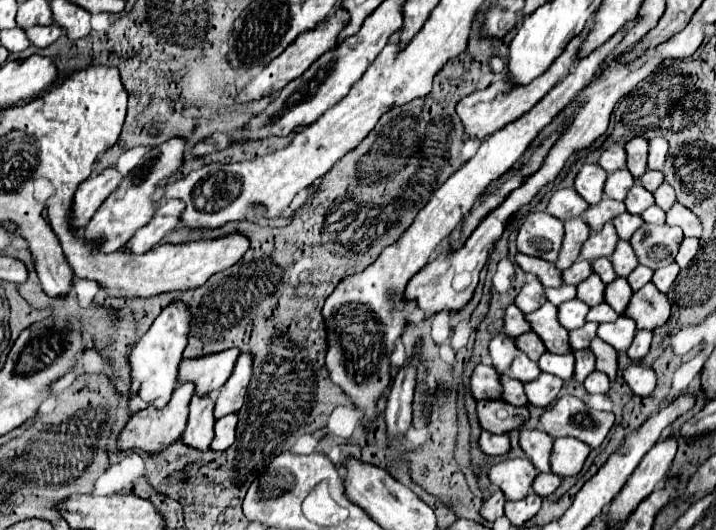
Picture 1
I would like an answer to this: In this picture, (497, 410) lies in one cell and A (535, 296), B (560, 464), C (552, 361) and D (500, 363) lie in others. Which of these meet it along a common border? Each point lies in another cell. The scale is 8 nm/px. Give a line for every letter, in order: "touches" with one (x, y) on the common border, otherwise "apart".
A: apart
B: apart
C: apart
D: apart

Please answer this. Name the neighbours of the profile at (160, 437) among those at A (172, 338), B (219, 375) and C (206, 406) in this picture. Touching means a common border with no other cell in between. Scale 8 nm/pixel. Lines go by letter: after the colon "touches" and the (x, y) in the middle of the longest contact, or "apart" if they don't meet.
A: touches (157, 408)
B: touches (188, 382)
C: touches (187, 417)

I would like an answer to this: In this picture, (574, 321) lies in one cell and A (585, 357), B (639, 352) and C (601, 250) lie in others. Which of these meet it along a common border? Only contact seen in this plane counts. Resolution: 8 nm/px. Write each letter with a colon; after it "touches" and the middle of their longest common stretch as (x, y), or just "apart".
A: apart
B: apart
C: apart

